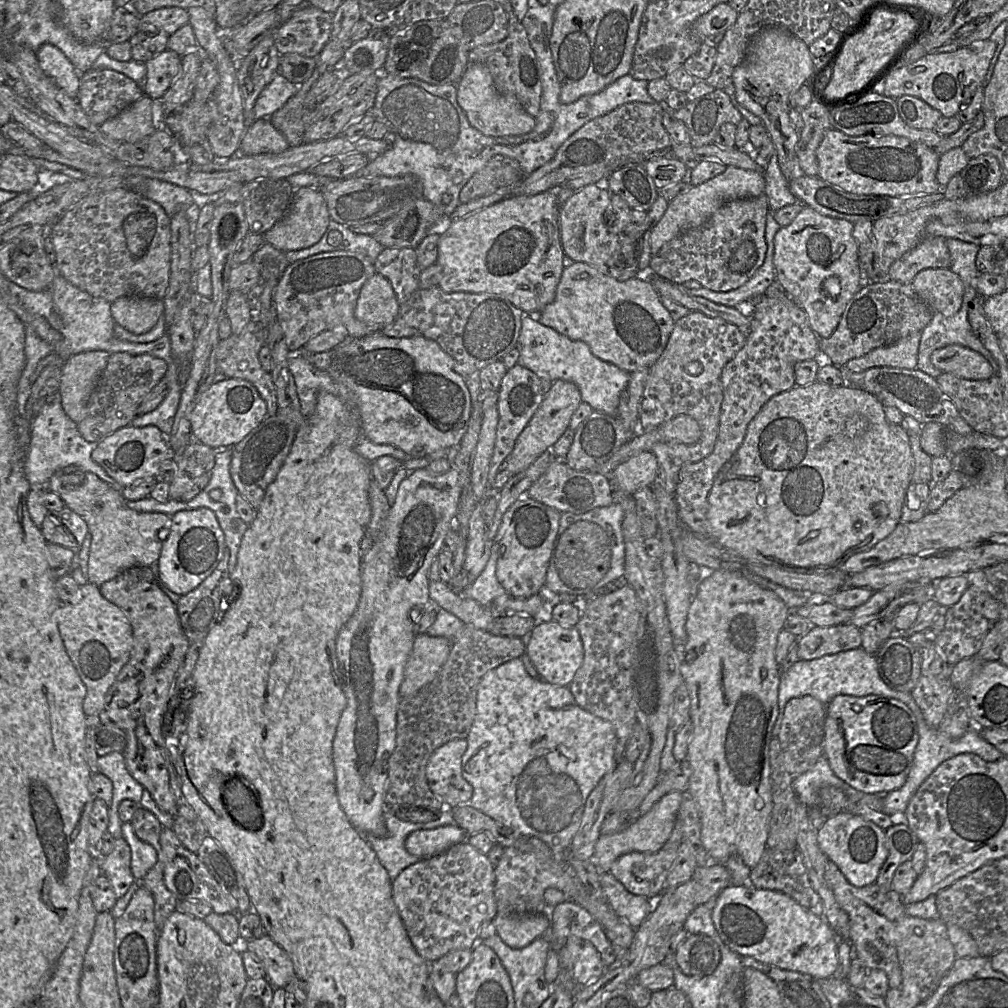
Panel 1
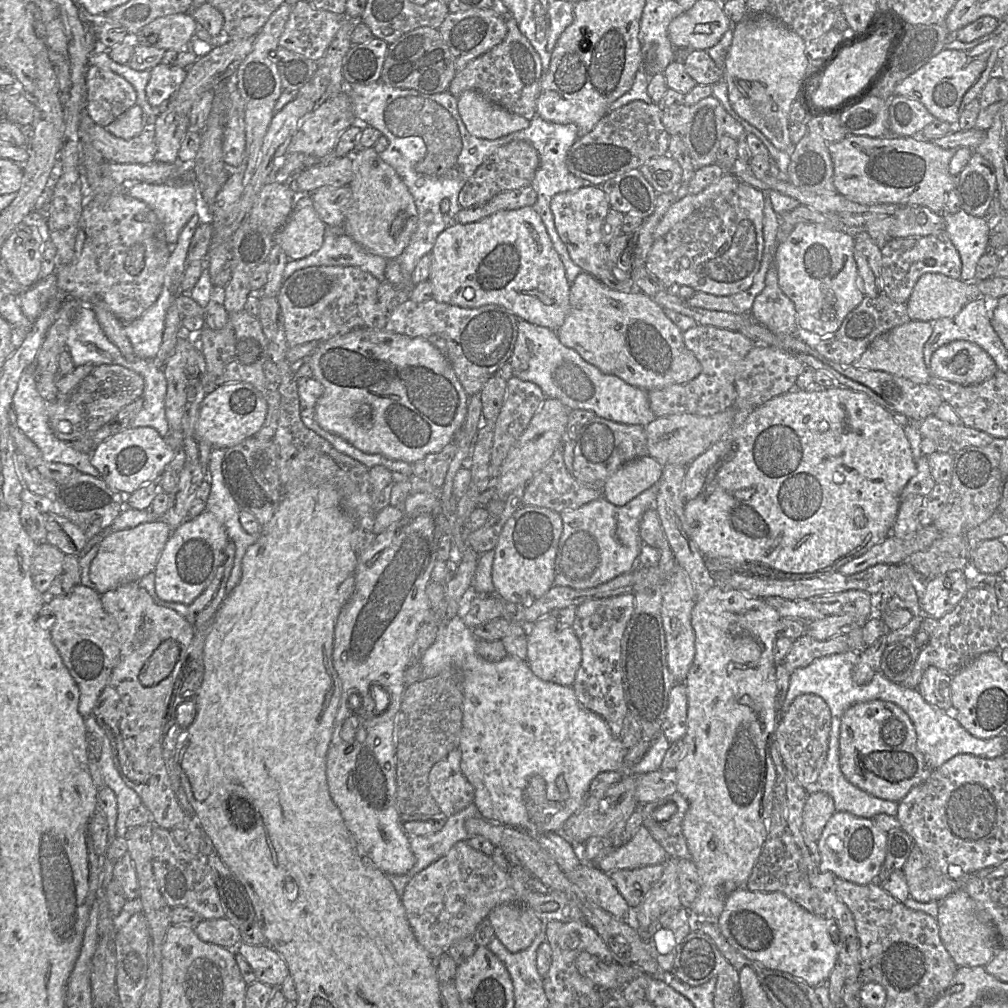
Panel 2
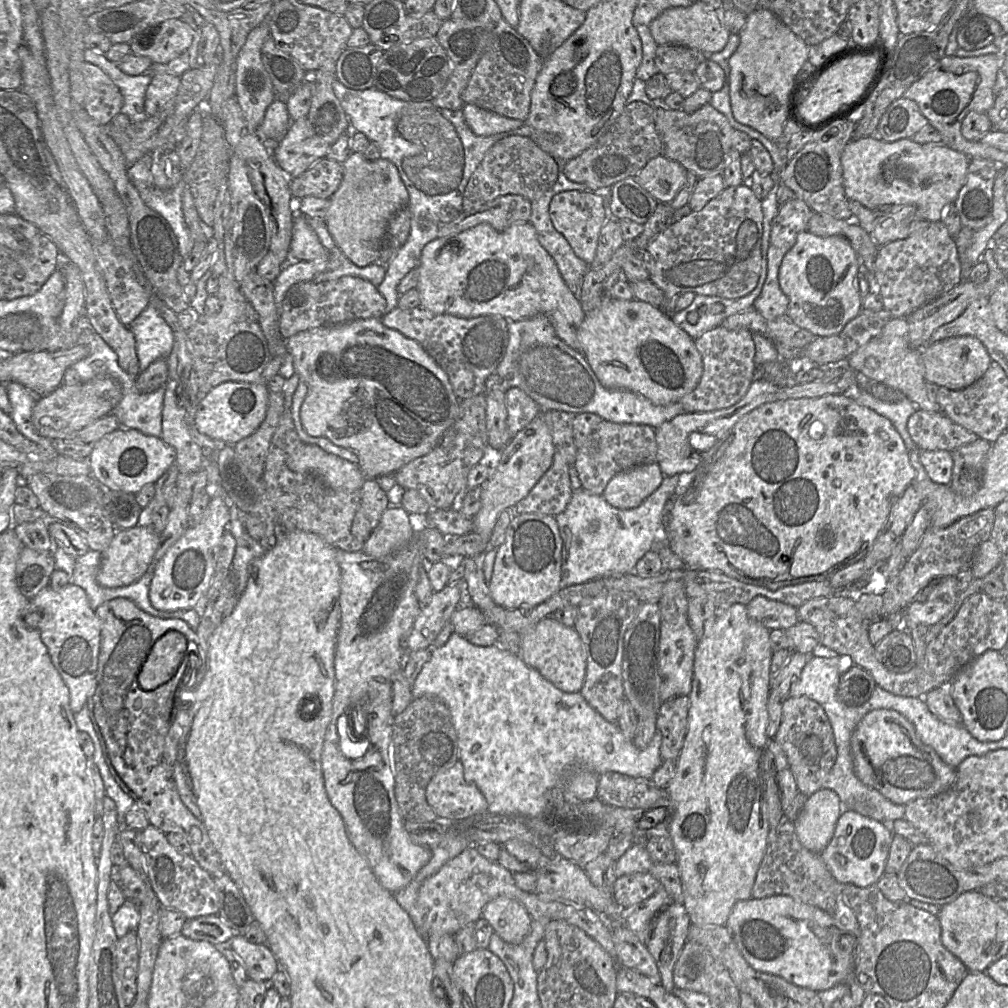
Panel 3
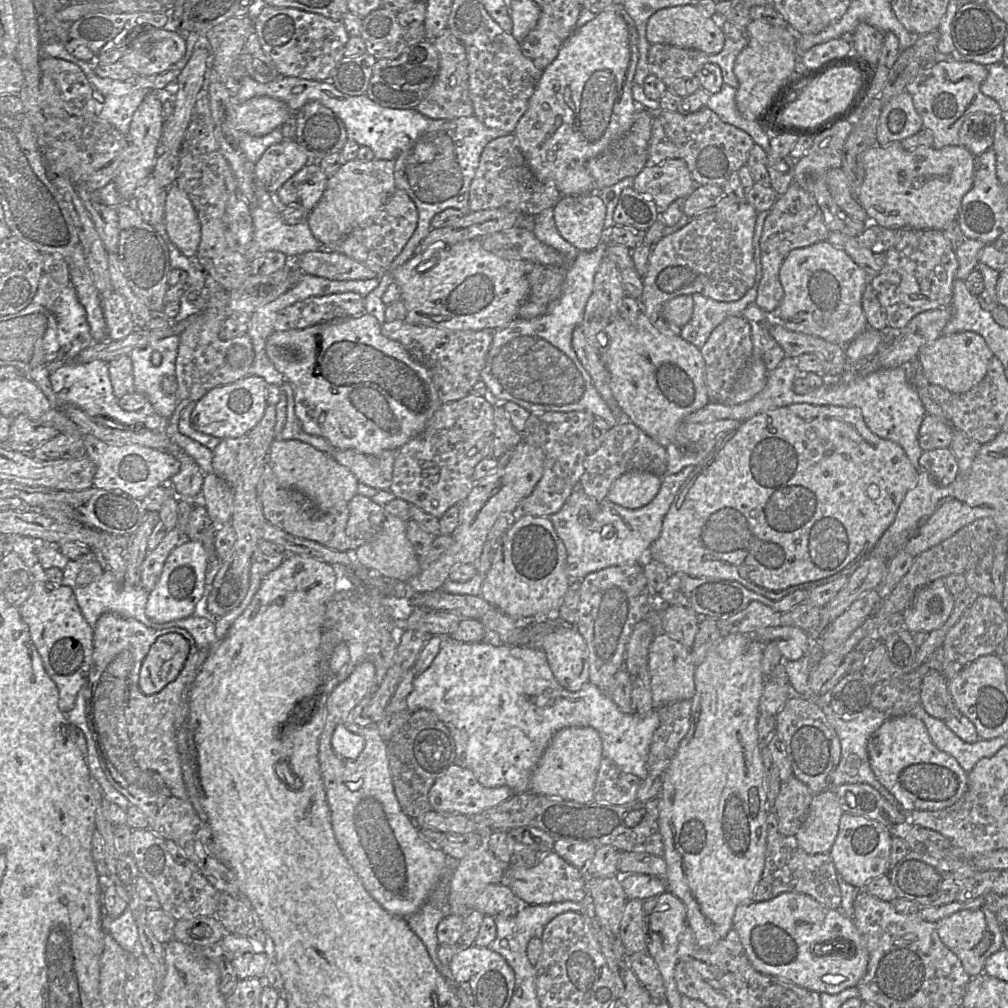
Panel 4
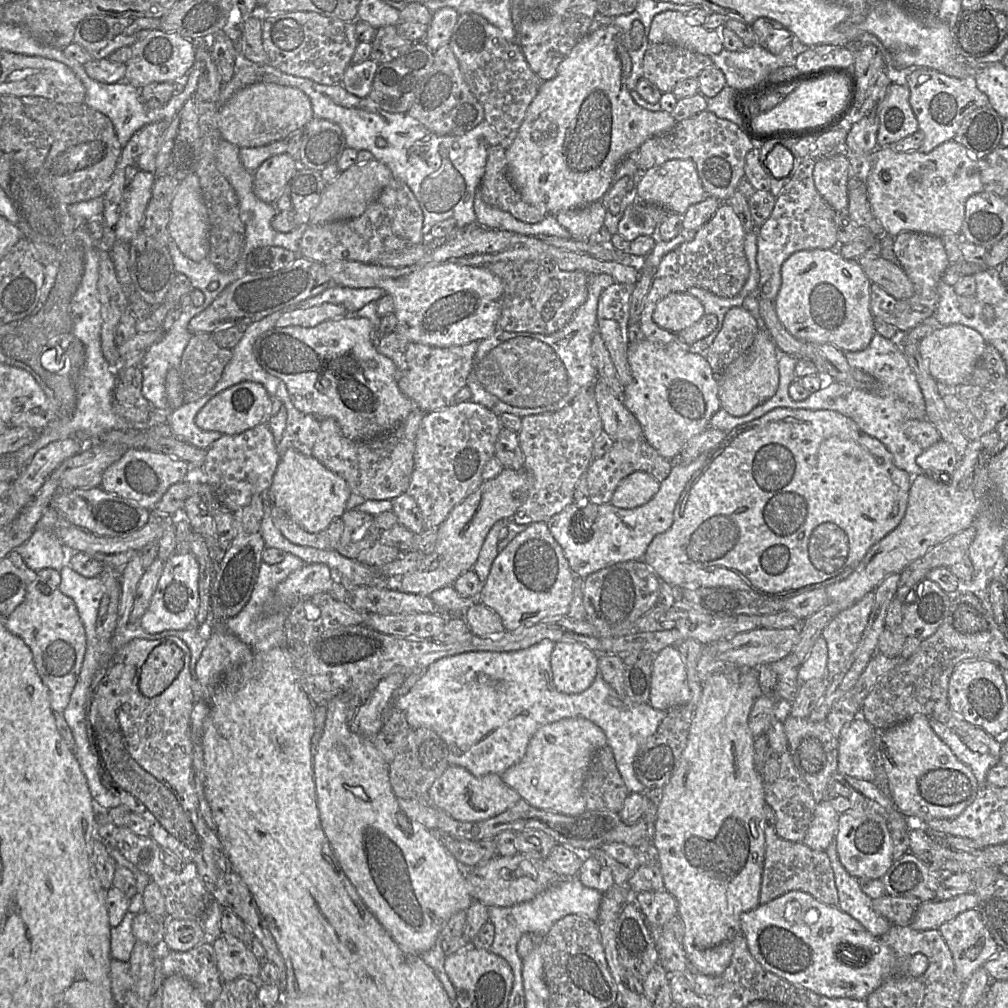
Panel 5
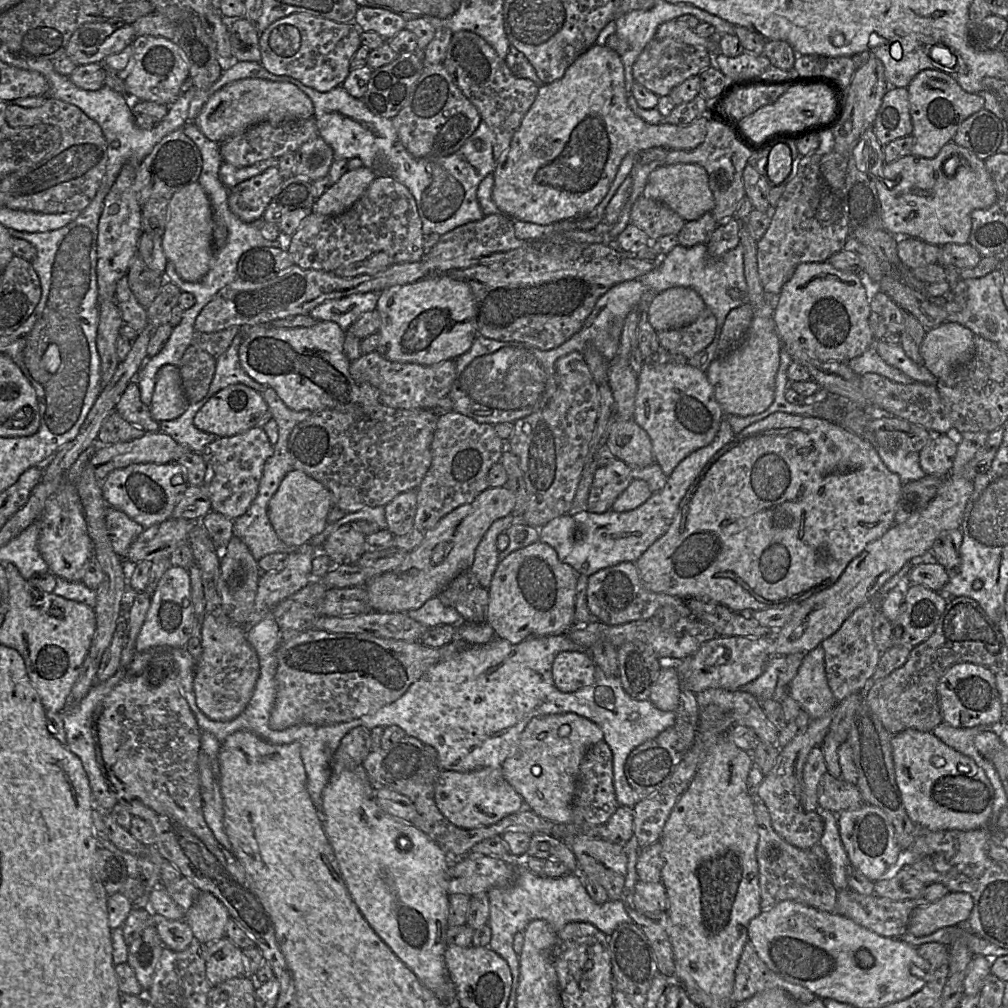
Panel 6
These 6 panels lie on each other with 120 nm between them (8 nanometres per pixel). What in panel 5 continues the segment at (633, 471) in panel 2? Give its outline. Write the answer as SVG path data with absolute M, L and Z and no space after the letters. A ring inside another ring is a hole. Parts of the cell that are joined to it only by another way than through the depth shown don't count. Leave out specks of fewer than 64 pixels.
M644 471L625 477L613 493L610 504L617 508L633 509L646 504L659 490L660 482Z

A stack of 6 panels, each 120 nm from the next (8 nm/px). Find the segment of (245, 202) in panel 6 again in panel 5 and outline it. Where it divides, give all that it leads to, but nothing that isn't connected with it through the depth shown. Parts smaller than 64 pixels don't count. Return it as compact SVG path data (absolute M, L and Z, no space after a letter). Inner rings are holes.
M288 153L270 157L253 173L254 194L261 201L274 204L299 167Z

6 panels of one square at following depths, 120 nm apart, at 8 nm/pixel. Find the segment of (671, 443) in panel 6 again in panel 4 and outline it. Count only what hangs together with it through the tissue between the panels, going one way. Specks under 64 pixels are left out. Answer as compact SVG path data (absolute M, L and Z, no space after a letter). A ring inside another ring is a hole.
M641 311L635 323L628 323L620 315L611 319L605 328L606 348L600 355L600 359L609 373L609 385L615 400L622 412L621 420L628 420L636 425L644 433L650 436L658 444L666 448L670 443L675 441L675 431L684 420L695 411L705 407L709 403L706 390L706 368L705 361L701 354L701 350L693 344L685 341L680 335L668 336L656 329L648 317Z

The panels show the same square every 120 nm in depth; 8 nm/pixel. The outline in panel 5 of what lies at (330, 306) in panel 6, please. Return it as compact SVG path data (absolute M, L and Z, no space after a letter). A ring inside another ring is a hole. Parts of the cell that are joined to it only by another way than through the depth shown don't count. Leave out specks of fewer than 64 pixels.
M337 285L324 290L296 305L296 308L310 308L324 303L333 303L345 307L349 315L355 313L372 301L379 300L385 291L381 288L349 288Z

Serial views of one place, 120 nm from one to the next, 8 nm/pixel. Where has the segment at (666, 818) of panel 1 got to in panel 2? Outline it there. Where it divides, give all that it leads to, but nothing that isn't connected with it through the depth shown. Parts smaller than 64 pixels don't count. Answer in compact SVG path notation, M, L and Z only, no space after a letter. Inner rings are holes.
M641 825L629 841L602 858L597 867L610 875L617 870L666 863L669 858L666 850Z

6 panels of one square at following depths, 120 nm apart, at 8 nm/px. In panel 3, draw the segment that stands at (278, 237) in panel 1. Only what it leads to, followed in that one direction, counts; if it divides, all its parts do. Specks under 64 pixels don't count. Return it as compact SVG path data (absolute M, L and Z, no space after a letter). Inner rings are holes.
M298 213L293 217L292 238L290 242L291 261L313 261L326 259L328 251L323 247L317 234L306 220Z

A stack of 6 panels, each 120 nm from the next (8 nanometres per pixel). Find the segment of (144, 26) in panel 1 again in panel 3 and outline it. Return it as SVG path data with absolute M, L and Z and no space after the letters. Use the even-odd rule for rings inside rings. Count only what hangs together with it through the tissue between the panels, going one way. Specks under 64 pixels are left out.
M170 19L137 34L129 46L135 55L167 64L187 51L192 41L191 27L182 19Z

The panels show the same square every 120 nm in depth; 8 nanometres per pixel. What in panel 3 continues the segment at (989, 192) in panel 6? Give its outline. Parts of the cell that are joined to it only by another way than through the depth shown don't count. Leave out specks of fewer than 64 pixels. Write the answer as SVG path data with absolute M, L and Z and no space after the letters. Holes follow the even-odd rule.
M872 137L851 139L841 154L843 186L848 199L858 201L877 214L897 206L915 205L921 211L923 219L942 221L948 205L955 203L966 181L970 159L966 154L955 151L943 143L919 144L911 138L895 142L885 142Z

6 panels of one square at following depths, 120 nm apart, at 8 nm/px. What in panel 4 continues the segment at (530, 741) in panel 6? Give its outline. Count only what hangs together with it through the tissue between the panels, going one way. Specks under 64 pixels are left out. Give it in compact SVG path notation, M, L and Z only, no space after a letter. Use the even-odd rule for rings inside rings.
M591 727L557 731L543 752L529 782L529 792L586 804L594 800L594 786L602 759L602 740Z

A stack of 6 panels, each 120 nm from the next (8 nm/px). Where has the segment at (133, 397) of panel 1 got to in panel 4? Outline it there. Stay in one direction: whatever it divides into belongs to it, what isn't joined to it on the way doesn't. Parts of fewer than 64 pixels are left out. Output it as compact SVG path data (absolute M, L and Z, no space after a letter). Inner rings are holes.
M20 414L12 419L5 445L14 451L32 454L35 449L58 434L61 433L55 427Z

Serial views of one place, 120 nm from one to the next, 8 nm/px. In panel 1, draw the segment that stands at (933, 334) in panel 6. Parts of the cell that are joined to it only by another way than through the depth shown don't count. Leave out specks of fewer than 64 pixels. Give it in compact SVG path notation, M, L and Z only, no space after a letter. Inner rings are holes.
M958 345L936 349L931 363L943 373L951 373L968 380L983 380L994 375L994 368L980 353Z

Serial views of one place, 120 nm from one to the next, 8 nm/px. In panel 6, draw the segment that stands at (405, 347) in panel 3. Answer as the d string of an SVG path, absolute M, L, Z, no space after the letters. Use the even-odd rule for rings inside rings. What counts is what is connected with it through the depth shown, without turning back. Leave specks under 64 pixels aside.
M332 321L317 322L311 327L279 328L271 324L241 327L243 341L239 348L239 361L245 372L256 382L272 388L286 406L294 411L359 408L359 406L379 406L377 390L367 383L356 382L350 374L351 362L344 353L347 332Z

